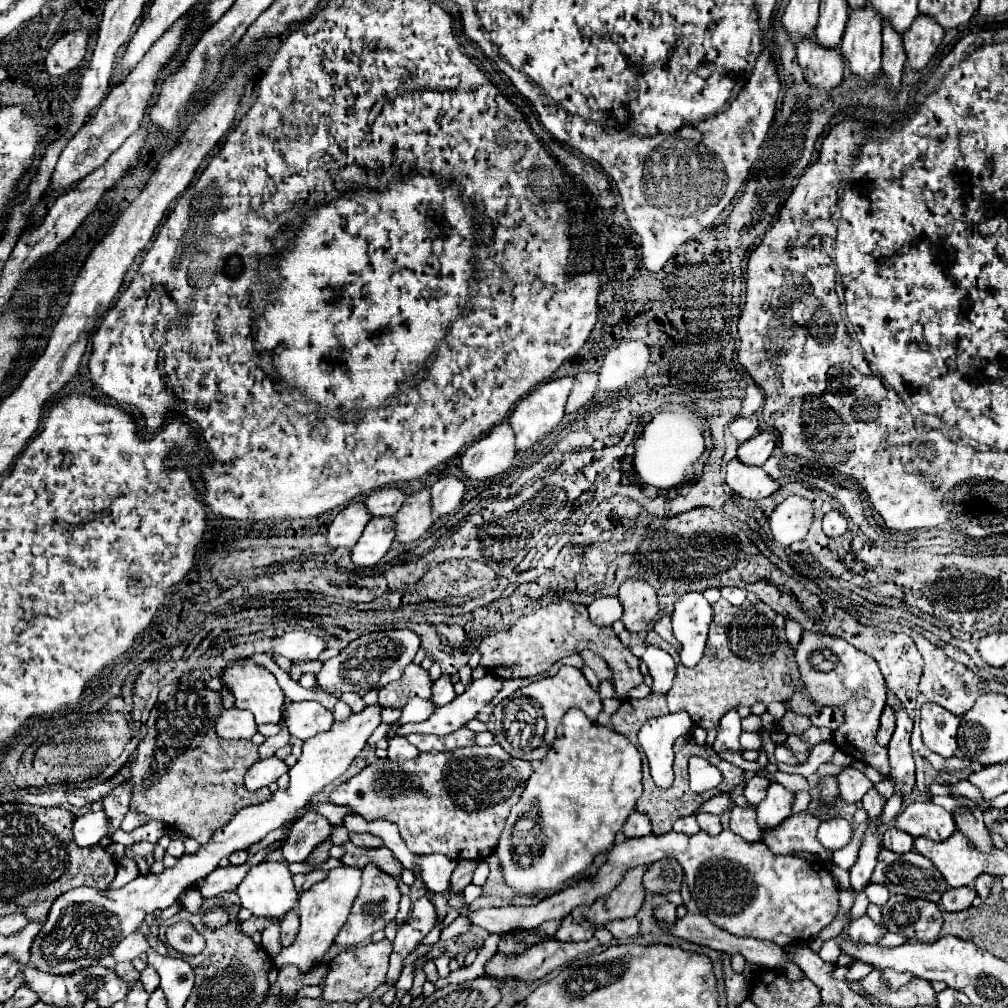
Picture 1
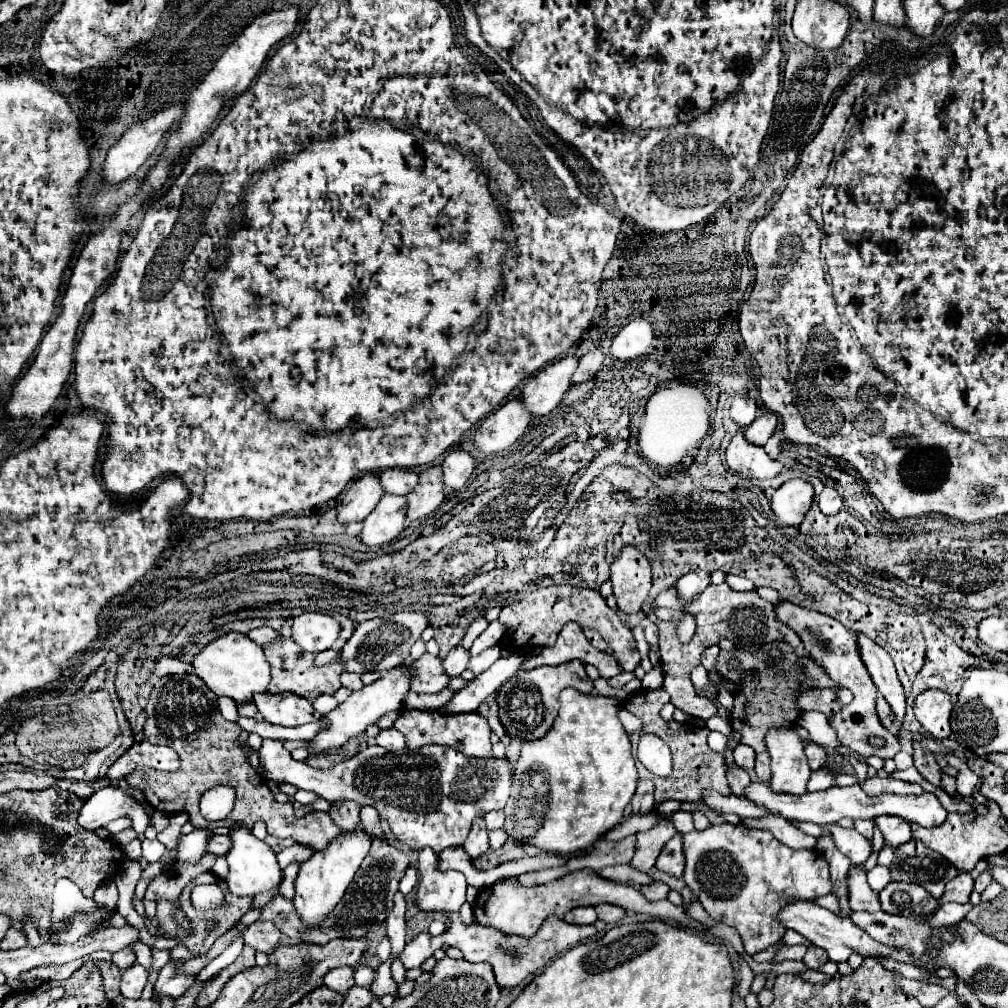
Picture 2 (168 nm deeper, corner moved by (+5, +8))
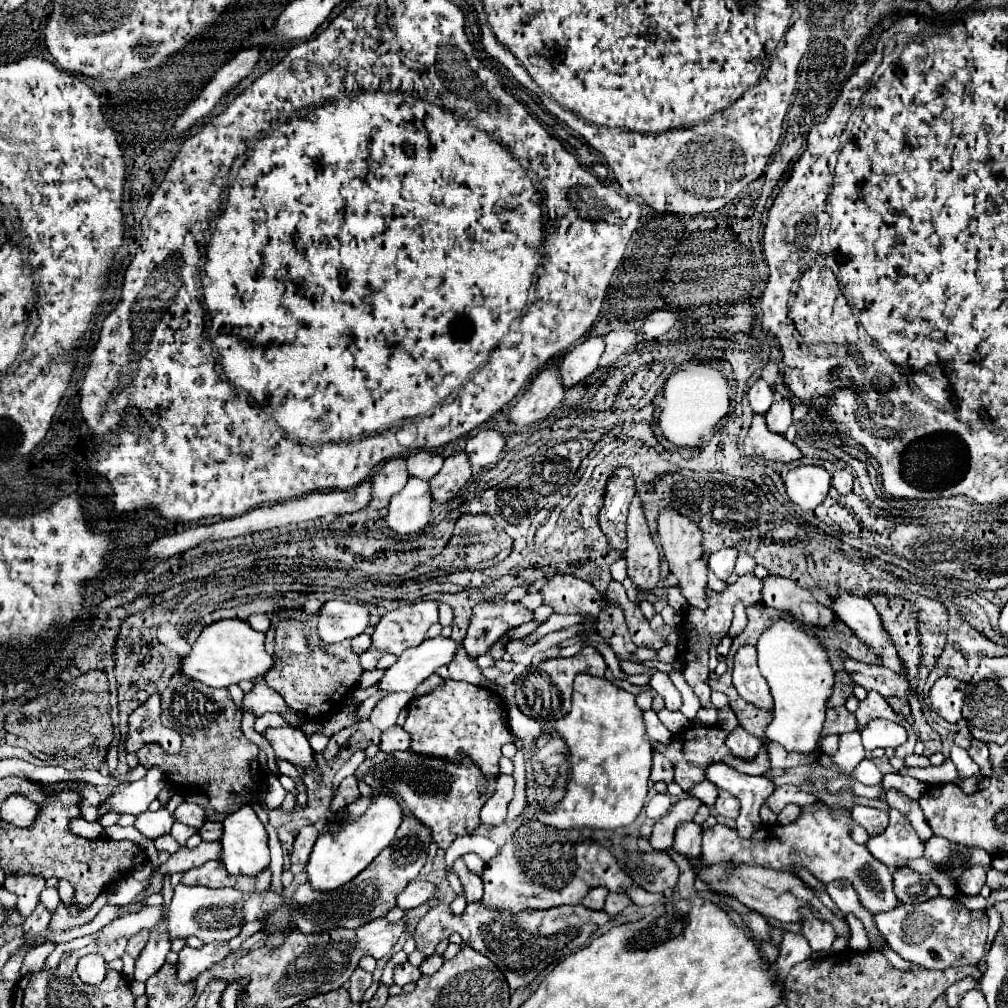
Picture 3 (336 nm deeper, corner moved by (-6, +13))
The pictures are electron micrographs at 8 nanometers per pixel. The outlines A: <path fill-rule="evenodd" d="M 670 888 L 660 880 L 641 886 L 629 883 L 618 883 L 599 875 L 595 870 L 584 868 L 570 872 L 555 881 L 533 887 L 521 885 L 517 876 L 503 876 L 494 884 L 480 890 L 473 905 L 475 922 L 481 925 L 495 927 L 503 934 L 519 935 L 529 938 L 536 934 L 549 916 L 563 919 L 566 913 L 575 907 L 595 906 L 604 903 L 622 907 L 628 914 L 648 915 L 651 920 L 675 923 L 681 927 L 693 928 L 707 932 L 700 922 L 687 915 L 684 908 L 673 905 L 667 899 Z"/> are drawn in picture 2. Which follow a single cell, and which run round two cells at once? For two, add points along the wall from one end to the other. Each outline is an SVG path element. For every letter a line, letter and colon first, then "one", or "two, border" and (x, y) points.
A: two, border (638, 886), (638, 889), (649, 900), (666, 899)

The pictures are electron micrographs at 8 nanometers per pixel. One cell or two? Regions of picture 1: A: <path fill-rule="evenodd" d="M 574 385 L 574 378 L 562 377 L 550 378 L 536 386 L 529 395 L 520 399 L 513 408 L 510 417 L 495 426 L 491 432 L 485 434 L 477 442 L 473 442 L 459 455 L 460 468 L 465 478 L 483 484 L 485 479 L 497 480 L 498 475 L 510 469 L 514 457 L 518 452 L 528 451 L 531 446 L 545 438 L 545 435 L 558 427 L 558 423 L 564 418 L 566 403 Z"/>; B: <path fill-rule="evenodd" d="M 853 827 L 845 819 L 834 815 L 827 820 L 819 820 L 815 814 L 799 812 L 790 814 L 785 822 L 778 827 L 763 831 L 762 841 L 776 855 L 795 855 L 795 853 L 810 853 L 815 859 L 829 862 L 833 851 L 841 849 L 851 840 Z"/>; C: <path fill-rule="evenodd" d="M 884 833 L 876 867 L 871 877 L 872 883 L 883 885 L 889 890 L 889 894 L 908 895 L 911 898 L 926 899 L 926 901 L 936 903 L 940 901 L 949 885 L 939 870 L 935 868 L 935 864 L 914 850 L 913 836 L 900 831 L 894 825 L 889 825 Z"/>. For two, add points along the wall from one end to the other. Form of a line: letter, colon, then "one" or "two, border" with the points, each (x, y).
A: two, border (507, 419), (514, 435), (514, 446), (517, 452)
B: two, border (821, 820), (817, 825), (815, 838), (831, 852)
C: two, border (881, 847), (897, 853), (914, 850)

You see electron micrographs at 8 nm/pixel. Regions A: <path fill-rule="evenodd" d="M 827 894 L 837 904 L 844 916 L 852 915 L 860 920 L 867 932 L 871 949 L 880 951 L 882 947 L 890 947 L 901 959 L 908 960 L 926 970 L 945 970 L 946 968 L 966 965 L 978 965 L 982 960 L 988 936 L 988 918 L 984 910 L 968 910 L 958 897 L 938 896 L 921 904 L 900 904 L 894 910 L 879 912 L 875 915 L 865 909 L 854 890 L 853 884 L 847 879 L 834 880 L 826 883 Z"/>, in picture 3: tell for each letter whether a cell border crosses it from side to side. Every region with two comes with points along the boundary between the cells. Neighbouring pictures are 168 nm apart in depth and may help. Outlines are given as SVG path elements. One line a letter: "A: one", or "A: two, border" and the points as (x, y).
A: two, border (874, 915), (873, 921), (888, 946)

